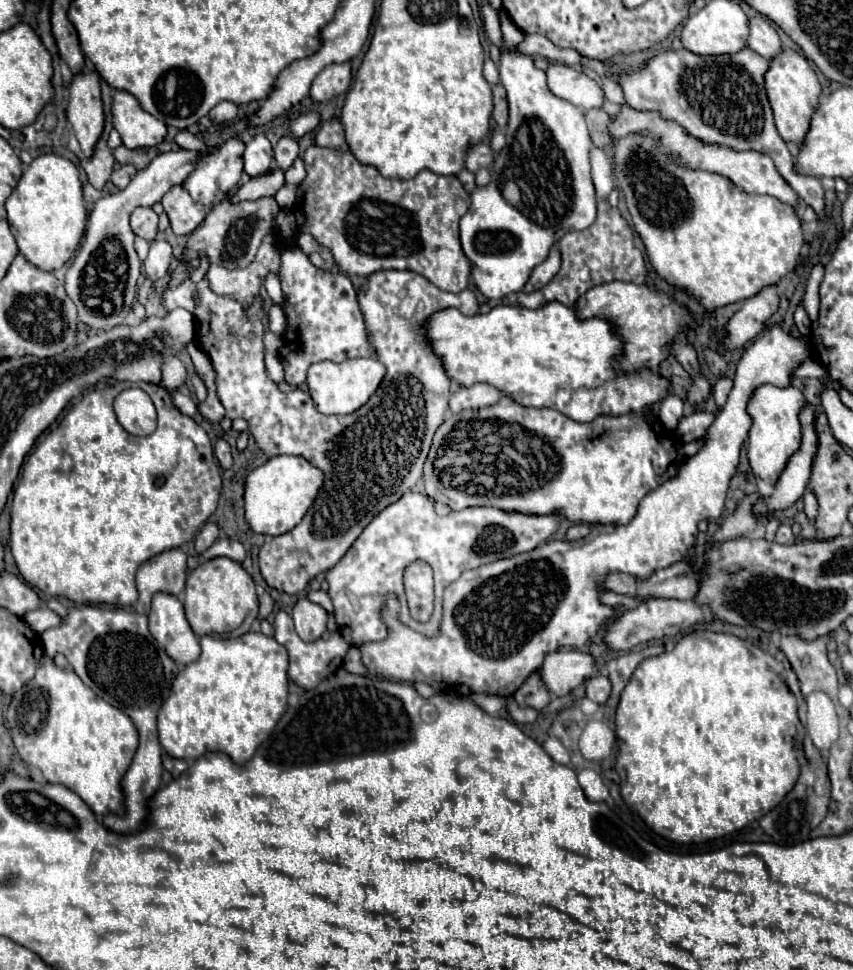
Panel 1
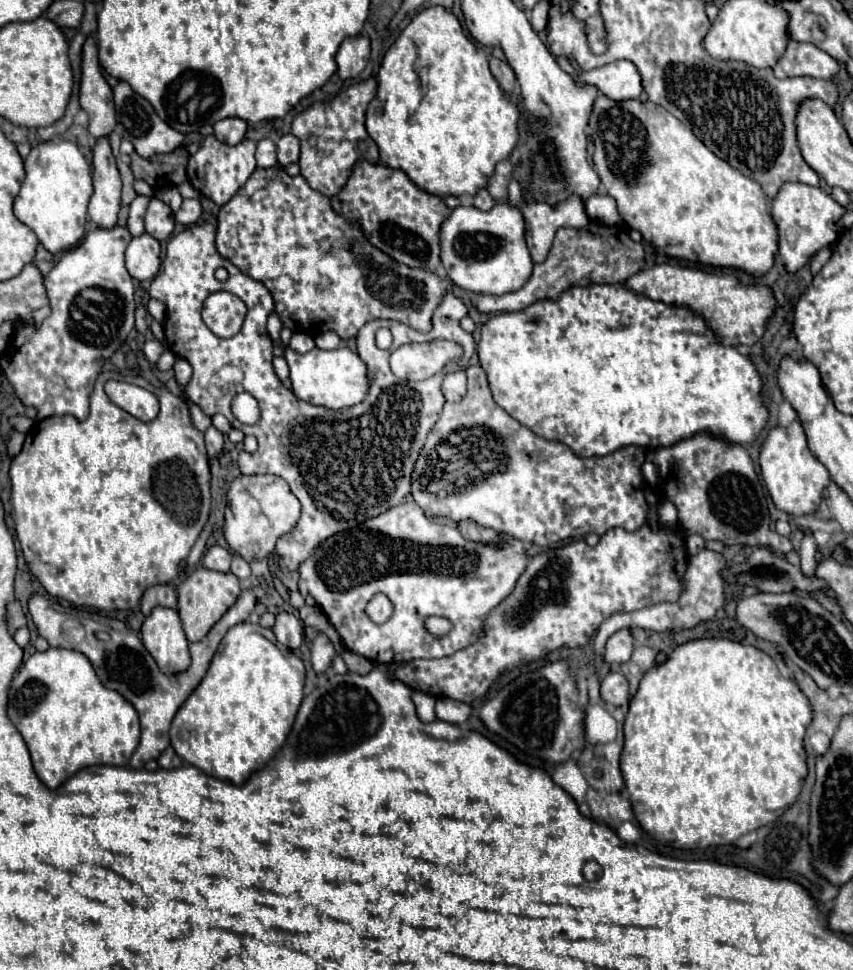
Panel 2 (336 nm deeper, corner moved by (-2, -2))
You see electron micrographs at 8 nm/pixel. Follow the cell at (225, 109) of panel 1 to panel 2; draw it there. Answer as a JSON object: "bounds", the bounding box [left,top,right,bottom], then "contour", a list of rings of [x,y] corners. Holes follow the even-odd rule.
{"bounds":[214,118,246,144],"contour":[[[226,118],[214,124],[214,136],[224,144],[238,144],[244,140],[246,122],[240,118]]]}

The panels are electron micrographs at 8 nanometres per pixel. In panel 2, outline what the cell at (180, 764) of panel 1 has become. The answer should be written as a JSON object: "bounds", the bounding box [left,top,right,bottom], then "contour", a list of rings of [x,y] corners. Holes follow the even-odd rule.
{"bounds":[158,746,182,768],"contour":[[[168,746],[168,748],[160,754],[158,764],[160,764],[162,768],[178,768],[178,766],[182,766],[182,760],[180,760],[180,758],[178,758],[178,754],[174,752],[174,748],[172,748],[172,746]]]}

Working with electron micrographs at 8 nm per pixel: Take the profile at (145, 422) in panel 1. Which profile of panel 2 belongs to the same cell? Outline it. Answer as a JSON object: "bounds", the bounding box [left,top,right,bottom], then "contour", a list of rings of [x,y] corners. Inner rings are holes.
{"bounds":[104,380,158,422],"contour":[[[108,380],[104,390],[118,408],[130,412],[142,422],[150,422],[154,420],[154,416],[158,416],[158,398],[136,384]]]}

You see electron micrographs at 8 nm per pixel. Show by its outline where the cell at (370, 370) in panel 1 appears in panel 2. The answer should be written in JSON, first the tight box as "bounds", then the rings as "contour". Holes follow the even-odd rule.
{"bounds":[284,348,368,410],"contour":[[[286,348],[284,356],[290,366],[292,390],[300,400],[334,410],[354,406],[364,400],[368,388],[368,372],[366,372],[366,364],[360,360],[356,352],[348,348],[336,348],[336,350],[314,348],[306,354],[298,354],[292,348]]]}

